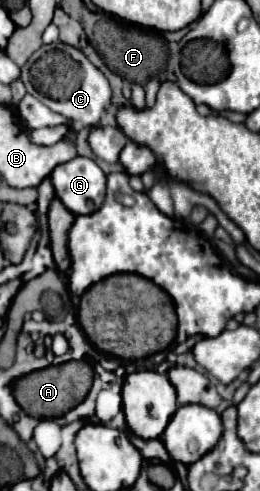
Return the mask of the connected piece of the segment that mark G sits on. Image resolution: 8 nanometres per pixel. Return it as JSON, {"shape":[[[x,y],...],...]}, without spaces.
{"shape":[[[73,158],[51,172],[55,196],[73,214],[95,212],[105,198],[105,172],[91,158]]]}

